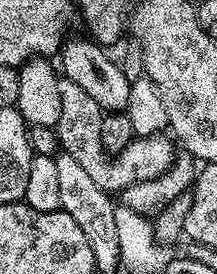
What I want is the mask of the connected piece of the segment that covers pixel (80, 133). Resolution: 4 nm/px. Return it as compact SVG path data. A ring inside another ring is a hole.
M63 78L58 82L58 94L62 98L62 114L58 114L55 129L60 139L61 149L66 154L70 154L70 158L75 158L85 168L86 174L90 174L90 179L98 186L102 186L104 192L121 194L135 183L158 178L159 175L166 174L177 160L177 145L164 134L134 138L128 143L126 150L111 156L102 146L100 133L102 110L98 102L94 102L94 98L90 98L90 94L82 90L82 86Z

